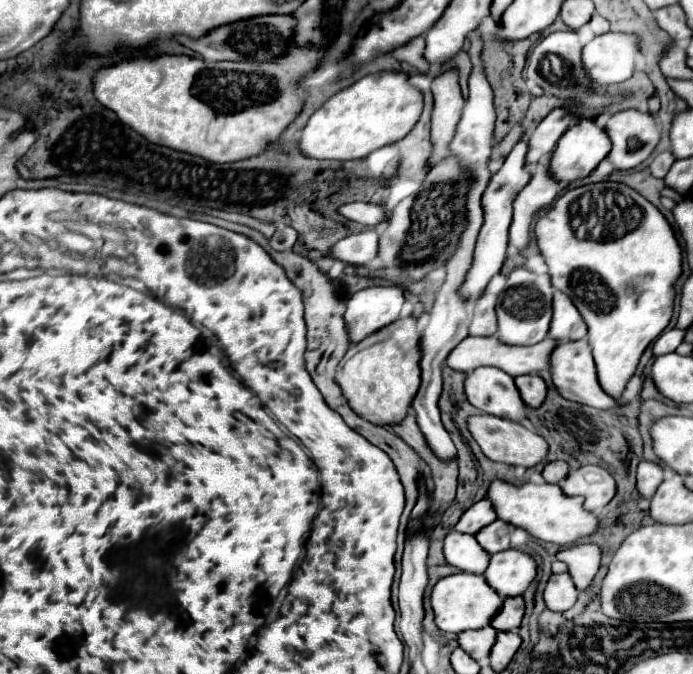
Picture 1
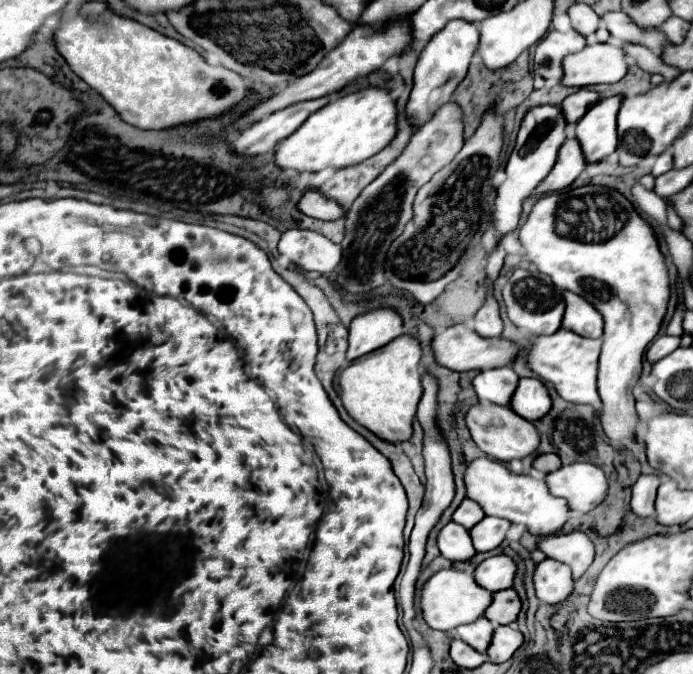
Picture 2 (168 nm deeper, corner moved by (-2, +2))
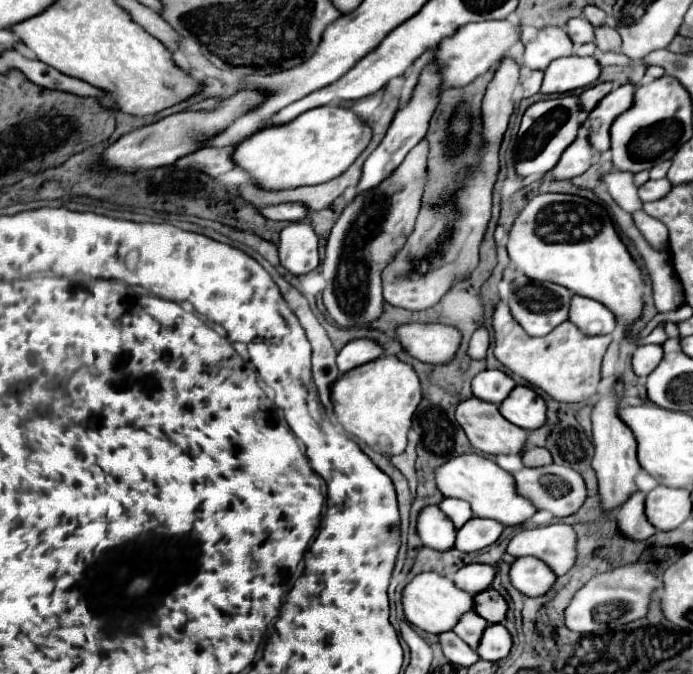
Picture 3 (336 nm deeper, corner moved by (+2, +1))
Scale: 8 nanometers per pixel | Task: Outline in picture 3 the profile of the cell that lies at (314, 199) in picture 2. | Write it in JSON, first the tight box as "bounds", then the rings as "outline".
{"bounds":[258,204,308,222],"outline":[[[278,204],[278,206],[264,206],[258,210],[264,218],[268,220],[288,220],[288,222],[298,222],[302,220],[308,210],[304,210],[304,206],[300,204]]]}

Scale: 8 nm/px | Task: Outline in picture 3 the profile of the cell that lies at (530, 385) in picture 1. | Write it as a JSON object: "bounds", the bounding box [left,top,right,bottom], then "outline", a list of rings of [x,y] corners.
{"bounds":[500,386,546,430],"outline":[[[516,386],[500,404],[500,414],[524,430],[536,430],[546,422],[546,404],[532,388]]]}

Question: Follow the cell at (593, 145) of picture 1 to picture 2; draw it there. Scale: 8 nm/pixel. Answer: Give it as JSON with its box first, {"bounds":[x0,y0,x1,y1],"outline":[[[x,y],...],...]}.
{"bounds":[576,97,620,163],"outline":[[[608,97],[598,101],[578,123],[576,139],[582,147],[586,163],[598,163],[616,151],[616,113],[620,109],[620,97]]]}

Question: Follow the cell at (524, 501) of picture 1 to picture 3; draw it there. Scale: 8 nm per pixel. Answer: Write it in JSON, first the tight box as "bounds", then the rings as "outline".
{"bounds":[436,454,536,526],"outline":[[[462,454],[438,466],[436,486],[448,498],[466,500],[472,506],[474,516],[492,518],[502,526],[520,526],[536,512],[536,508],[526,498],[520,498],[516,494],[516,486],[512,486],[512,476],[480,454]]]}

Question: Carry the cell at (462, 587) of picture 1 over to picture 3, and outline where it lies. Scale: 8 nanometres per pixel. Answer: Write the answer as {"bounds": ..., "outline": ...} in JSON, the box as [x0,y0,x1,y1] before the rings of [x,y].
{"bounds":[402,572,472,634],"outline":[[[424,572],[412,578],[410,584],[406,584],[406,588],[402,590],[402,610],[404,610],[404,618],[424,630],[424,632],[434,632],[434,634],[442,634],[454,628],[454,624],[460,620],[460,614],[464,614],[464,610],[472,610],[472,594],[468,596],[468,592],[462,592],[456,588],[456,584],[452,580],[444,580],[438,574],[432,572]]]}

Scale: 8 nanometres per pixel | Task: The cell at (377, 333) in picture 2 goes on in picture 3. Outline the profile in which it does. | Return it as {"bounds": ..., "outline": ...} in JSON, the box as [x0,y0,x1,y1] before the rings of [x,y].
{"bounds":[336,340,384,374],"outline":[[[352,340],[338,352],[336,364],[338,364],[338,370],[344,374],[366,362],[372,362],[374,358],[382,356],[382,352],[384,352],[382,346],[374,340]]]}

